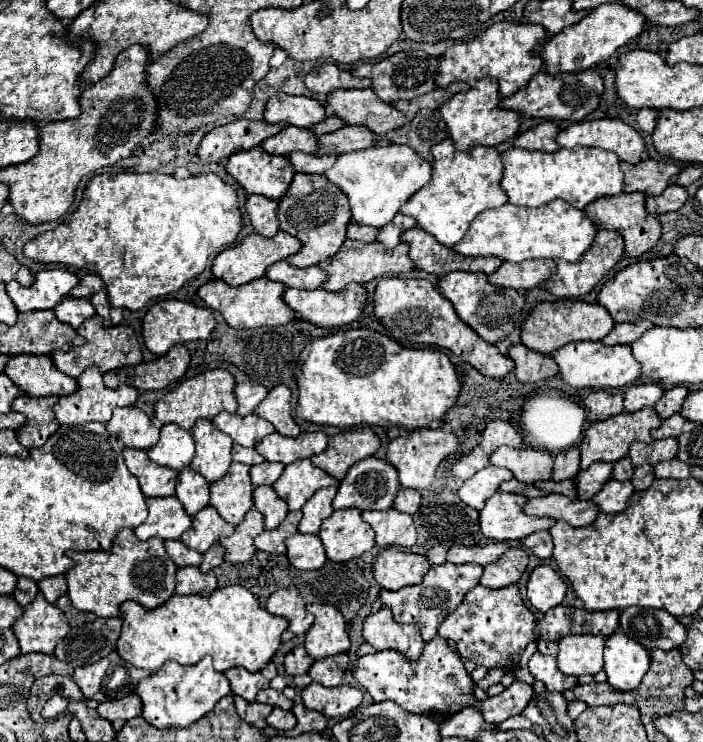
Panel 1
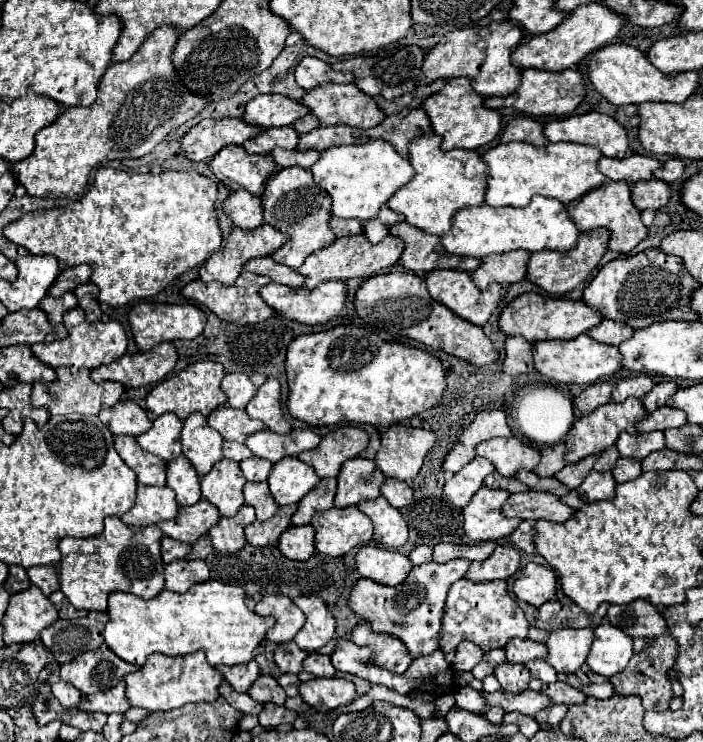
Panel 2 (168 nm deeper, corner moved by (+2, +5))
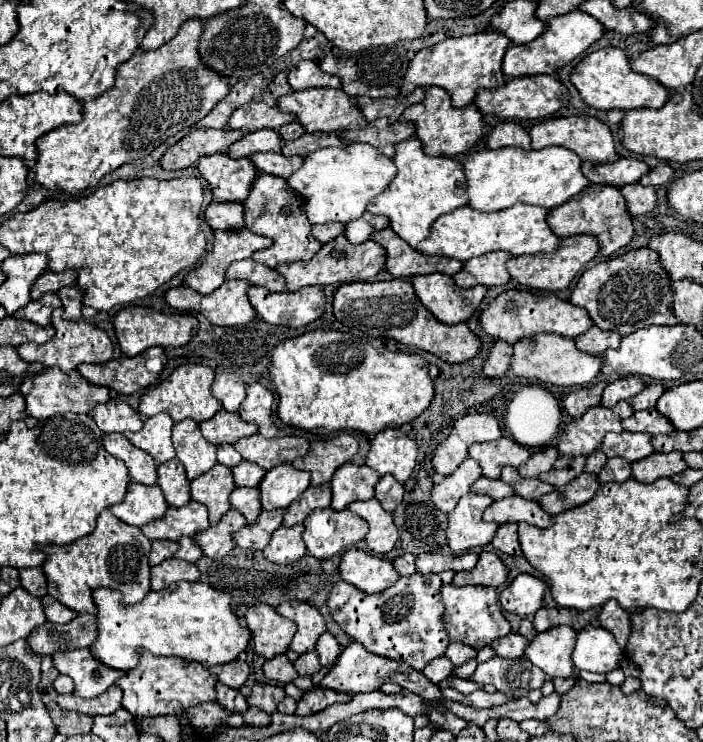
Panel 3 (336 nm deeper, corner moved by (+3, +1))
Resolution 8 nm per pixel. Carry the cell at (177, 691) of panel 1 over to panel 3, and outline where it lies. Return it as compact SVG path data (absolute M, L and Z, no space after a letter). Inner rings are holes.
M141 652L139 664L129 670L117 686L123 690L121 706L131 712L135 718L175 714L179 716L185 708L213 702L215 700L215 682L217 678L197 662L183 662L179 658L157 658L149 652Z

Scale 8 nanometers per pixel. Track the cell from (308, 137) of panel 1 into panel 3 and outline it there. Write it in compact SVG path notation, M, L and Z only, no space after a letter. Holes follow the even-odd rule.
M255 130L245 134L241 140L237 140L227 154L231 158L247 158L255 152L269 152L269 150L279 150L281 148L281 140L277 136L275 130Z

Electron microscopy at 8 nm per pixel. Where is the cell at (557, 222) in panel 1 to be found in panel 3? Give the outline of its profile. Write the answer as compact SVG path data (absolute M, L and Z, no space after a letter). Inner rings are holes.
M521 202L499 212L479 212L475 208L461 206L445 216L439 216L431 226L429 236L421 244L417 244L417 250L427 256L449 256L461 262L467 262L469 258L493 250L505 250L513 256L553 252L553 248L557 248L559 244L559 238L551 232L545 218L547 218L547 208L529 206Z

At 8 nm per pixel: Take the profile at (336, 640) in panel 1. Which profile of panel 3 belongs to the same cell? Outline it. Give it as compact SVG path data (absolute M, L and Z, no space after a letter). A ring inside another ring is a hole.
M301 600L283 602L275 610L281 616L291 618L297 624L297 632L295 632L291 644L289 644L289 648L297 654L305 654L305 652L313 650L321 632L327 630L323 616L313 606L309 606L307 602L301 602Z

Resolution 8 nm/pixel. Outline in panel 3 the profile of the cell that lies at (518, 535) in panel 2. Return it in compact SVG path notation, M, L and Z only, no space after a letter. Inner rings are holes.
M501 524L491 540L491 546L495 550L501 550L503 554L521 554L521 548L517 544L517 524Z

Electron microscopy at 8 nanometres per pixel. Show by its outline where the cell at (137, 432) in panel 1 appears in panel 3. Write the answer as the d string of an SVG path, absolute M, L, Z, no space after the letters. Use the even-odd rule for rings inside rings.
M113 398L103 404L95 404L91 416L101 432L137 432L143 428L141 416L127 402L117 404Z

